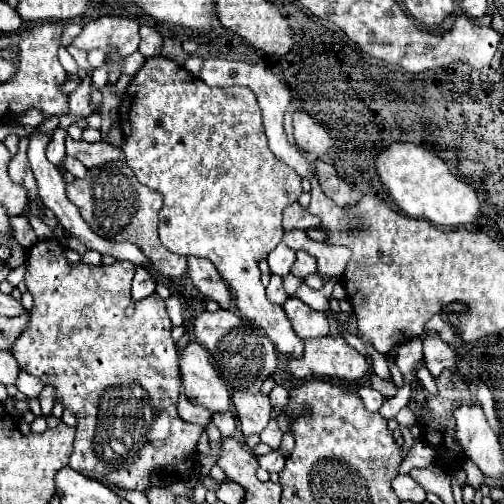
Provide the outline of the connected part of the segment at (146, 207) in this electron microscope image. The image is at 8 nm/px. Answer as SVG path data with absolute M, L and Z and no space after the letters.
M107 163L103 167L87 169L85 179L75 179L67 185L67 197L73 205L79 207L83 219L99 237L111 241L131 241L139 245L143 255L151 259L151 267L165 277L179 277L187 271L187 259L175 255L173 251L167 251L167 247L159 243L157 225L163 197L141 185L129 165Z

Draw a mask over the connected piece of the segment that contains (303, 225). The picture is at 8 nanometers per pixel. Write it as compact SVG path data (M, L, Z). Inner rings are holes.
M293 203L293 205L285 207L285 211L283 211L283 227L285 227L285 231L289 231L289 229L317 229L319 219L315 215L311 215L307 209L303 209L299 203Z

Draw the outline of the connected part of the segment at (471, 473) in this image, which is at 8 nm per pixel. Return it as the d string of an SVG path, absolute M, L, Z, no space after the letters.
M465 459L463 463L463 469L467 473L467 483L473 487L473 489L479 489L485 481L485 475L479 471L479 467L475 467L475 463L471 463L471 459Z

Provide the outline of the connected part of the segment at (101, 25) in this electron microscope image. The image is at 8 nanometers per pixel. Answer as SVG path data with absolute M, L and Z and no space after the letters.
M99 17L89 21L73 39L73 45L83 51L101 49L105 55L119 53L123 57L137 51L141 37L139 23L127 17Z

